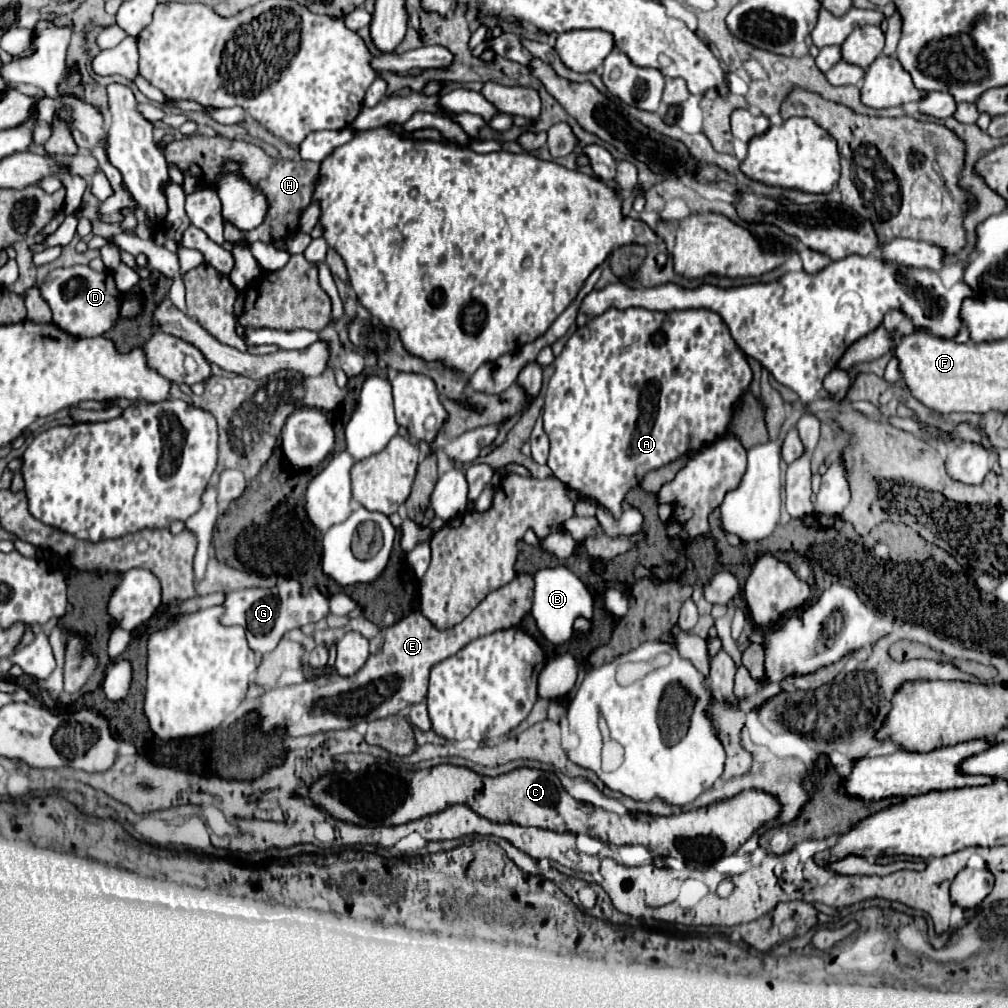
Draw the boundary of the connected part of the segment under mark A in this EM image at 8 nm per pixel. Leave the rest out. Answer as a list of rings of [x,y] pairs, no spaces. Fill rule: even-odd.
[[[639,307],[629,309],[607,309],[605,313],[589,319],[583,327],[579,327],[571,339],[567,341],[563,353],[555,359],[555,373],[549,381],[549,389],[545,393],[545,409],[543,409],[543,425],[551,439],[551,451],[547,465],[551,467],[553,475],[561,479],[569,489],[575,489],[581,499],[593,499],[599,505],[607,507],[615,517],[621,515],[621,503],[629,489],[637,487],[647,471],[659,469],[687,453],[697,453],[703,447],[715,443],[717,439],[729,435],[731,431],[731,419],[735,413],[737,403],[743,399],[743,395],[749,393],[749,385],[753,381],[751,367],[747,363],[745,353],[737,345],[737,341],[731,337],[729,327],[725,321],[709,309],[689,309],[689,311],[671,311],[665,313],[667,317],[661,319],[661,311],[645,311]]]

